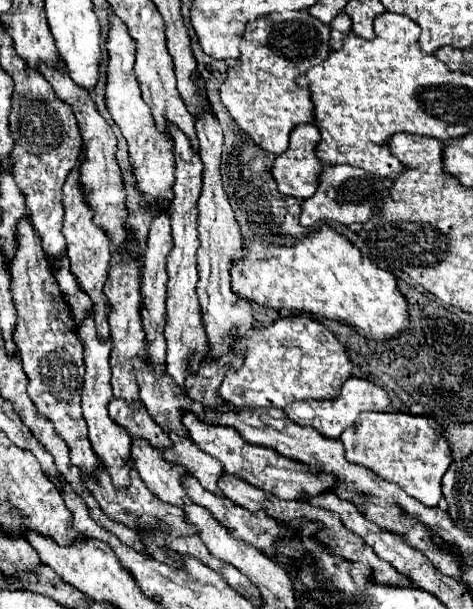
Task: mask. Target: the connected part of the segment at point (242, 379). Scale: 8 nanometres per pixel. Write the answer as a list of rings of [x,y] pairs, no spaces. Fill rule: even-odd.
[[[306,315],[278,317],[268,327],[250,329],[240,341],[248,349],[244,363],[240,369],[228,371],[218,389],[218,395],[238,409],[284,409],[292,401],[306,399],[334,401],[342,383],[352,375],[352,363],[340,341],[320,321]]]

